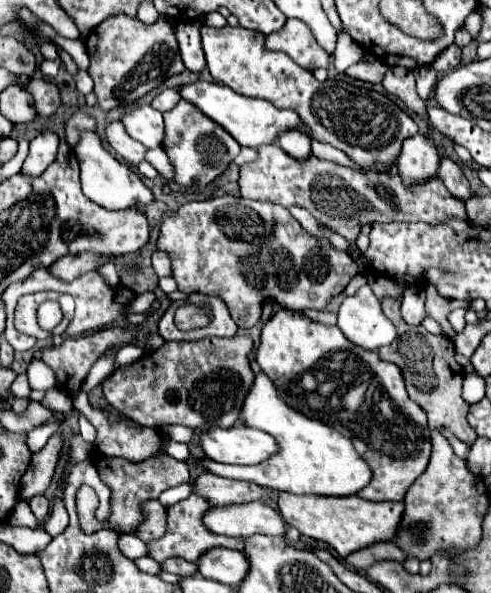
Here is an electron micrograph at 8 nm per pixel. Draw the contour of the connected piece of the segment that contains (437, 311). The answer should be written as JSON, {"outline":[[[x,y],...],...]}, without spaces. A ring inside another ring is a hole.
{"outline":[[[425,287],[425,293],[427,293],[427,299],[425,299],[425,305],[427,305],[427,313],[441,325],[443,329],[443,335],[449,335],[449,337],[455,337],[457,331],[451,327],[451,323],[447,321],[449,313],[457,307],[467,307],[467,301],[451,301],[451,299],[443,299],[437,295],[435,287]]]}

